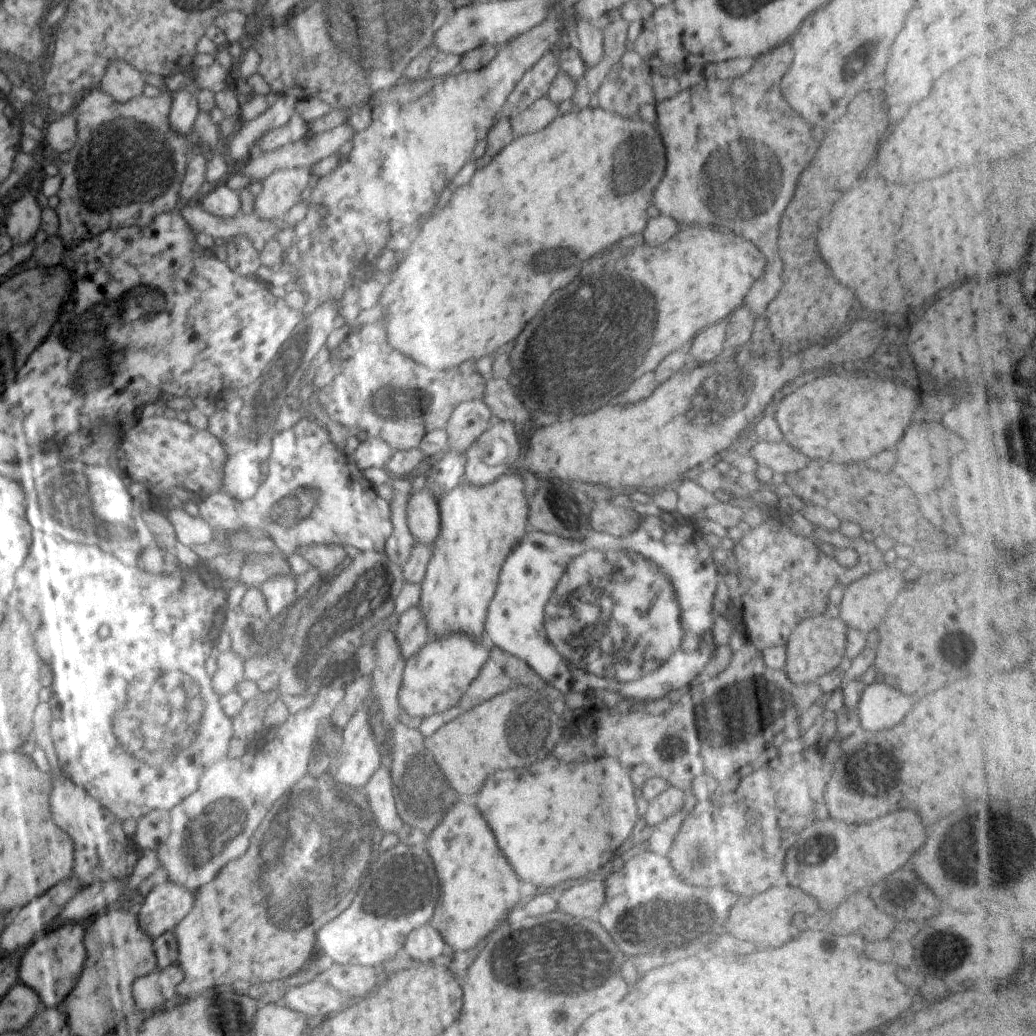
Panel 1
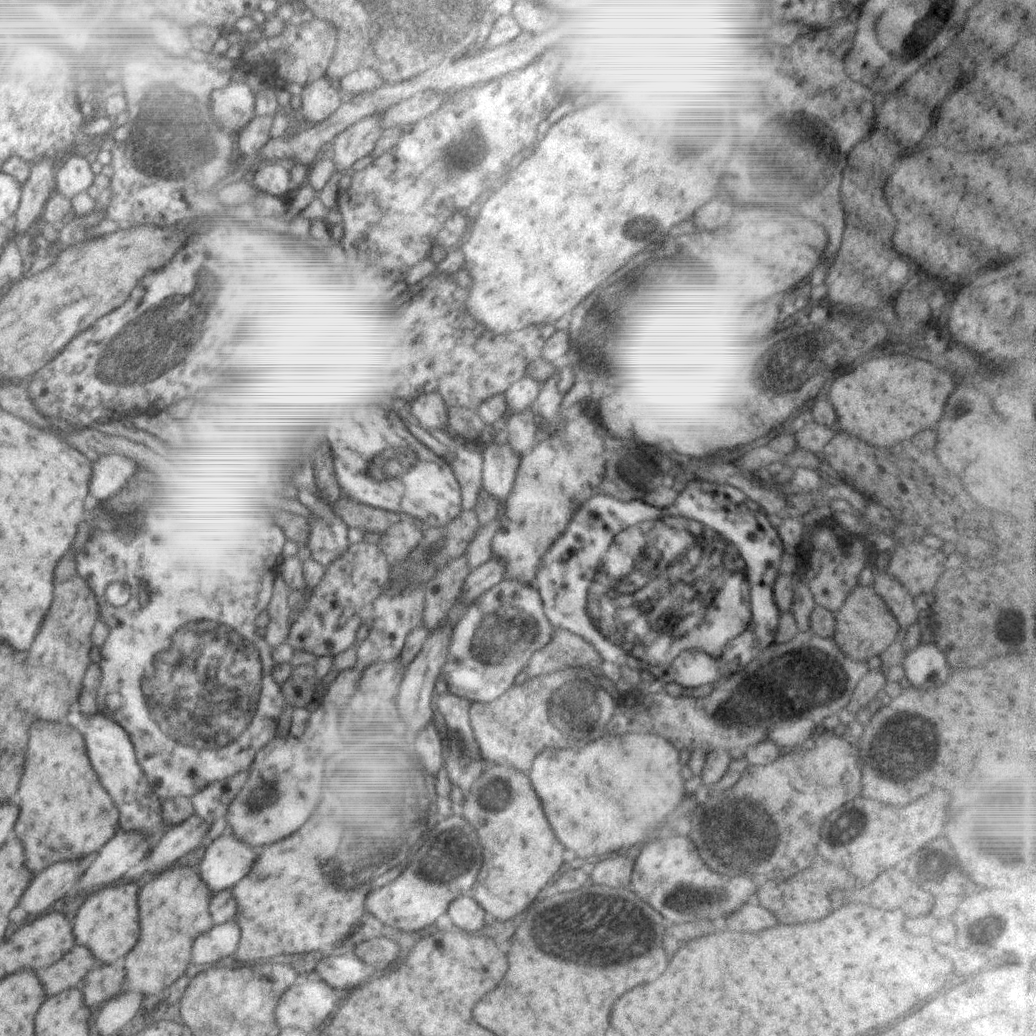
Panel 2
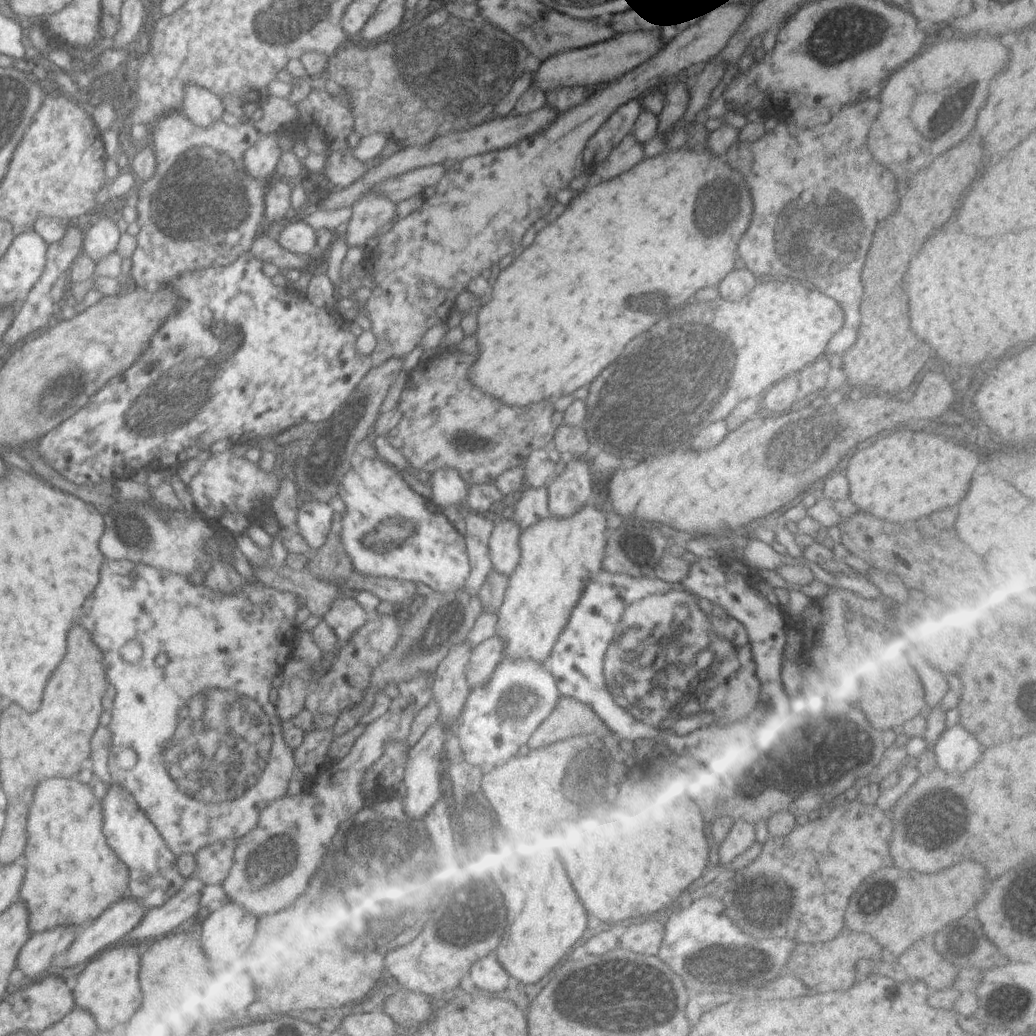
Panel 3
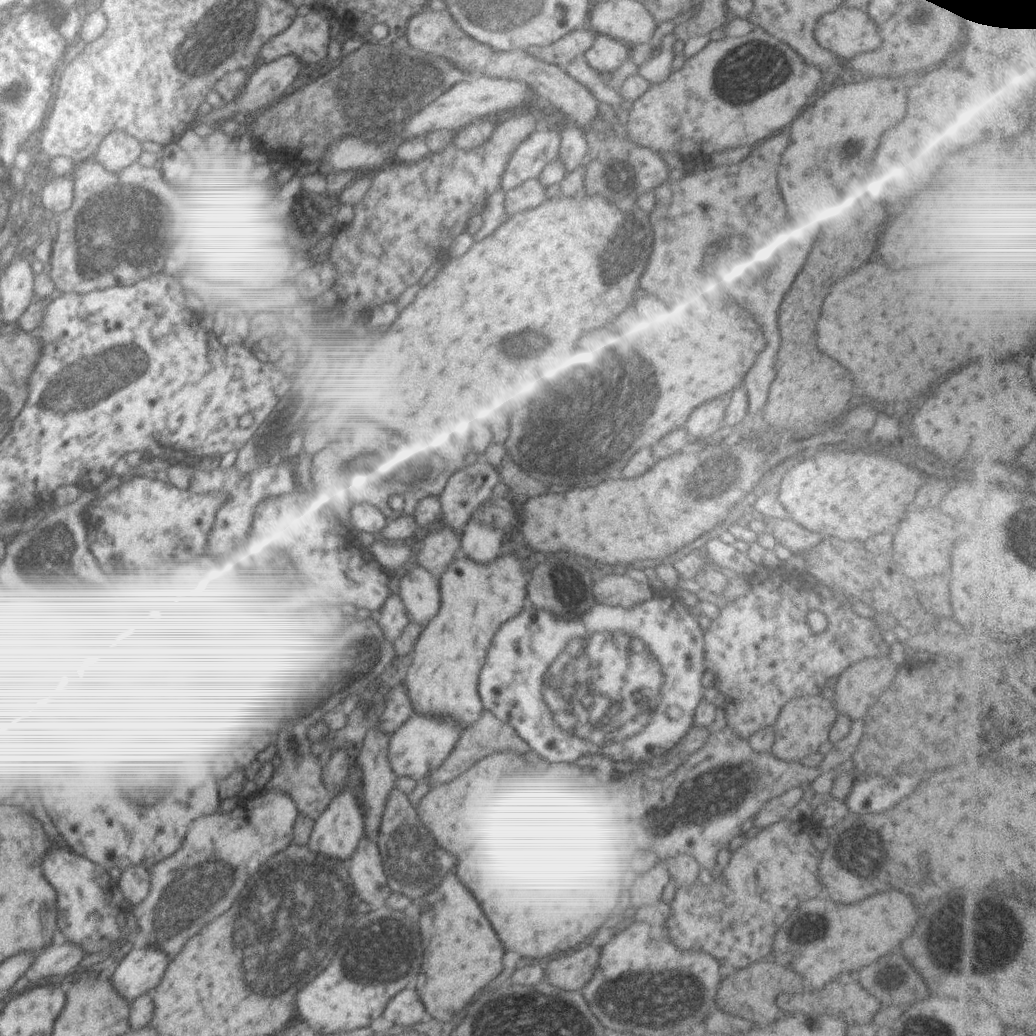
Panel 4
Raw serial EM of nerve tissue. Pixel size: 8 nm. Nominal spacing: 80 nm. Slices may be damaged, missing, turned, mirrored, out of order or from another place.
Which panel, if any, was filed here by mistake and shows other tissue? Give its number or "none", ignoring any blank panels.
none

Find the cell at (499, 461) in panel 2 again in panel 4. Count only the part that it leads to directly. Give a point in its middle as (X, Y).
(419, 590)

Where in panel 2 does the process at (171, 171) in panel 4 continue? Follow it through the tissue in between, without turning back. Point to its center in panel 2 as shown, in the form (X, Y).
(233, 107)

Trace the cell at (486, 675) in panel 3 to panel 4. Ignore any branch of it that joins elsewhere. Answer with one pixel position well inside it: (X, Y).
(399, 711)

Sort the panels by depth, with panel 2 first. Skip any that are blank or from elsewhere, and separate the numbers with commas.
2, 3, 1, 4

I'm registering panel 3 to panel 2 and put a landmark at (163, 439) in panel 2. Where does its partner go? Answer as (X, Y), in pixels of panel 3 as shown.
(183, 497)

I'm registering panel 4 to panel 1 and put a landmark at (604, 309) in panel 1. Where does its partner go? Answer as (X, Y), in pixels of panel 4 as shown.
(608, 378)

